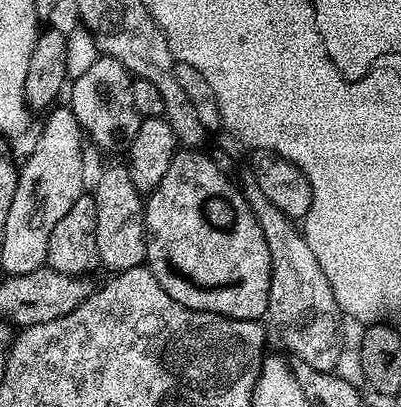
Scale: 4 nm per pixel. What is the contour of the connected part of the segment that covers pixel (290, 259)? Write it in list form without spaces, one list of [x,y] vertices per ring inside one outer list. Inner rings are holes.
[[[245,182],[239,188],[255,220],[259,220],[259,228],[263,230],[263,240],[267,240],[267,252],[271,252],[271,288],[269,289],[268,321],[273,321],[279,337],[285,341],[285,346],[296,357],[301,358],[311,368],[324,374],[336,371],[341,362],[341,322],[343,315],[339,304],[335,300],[335,292],[331,292],[331,284],[327,284],[327,276],[323,276],[323,268],[319,268],[319,260],[315,260],[315,252],[307,244],[304,233],[299,229],[298,223],[289,218],[259,188],[257,182]]]

